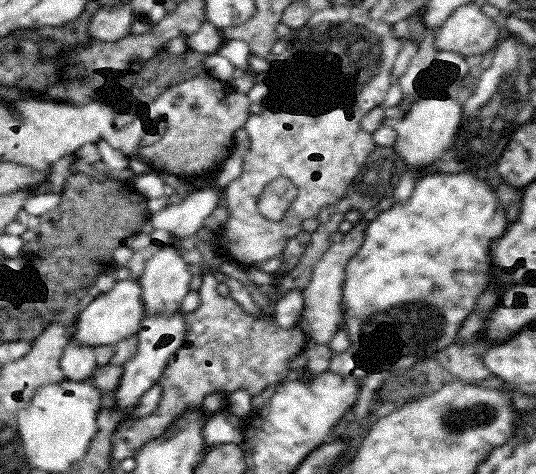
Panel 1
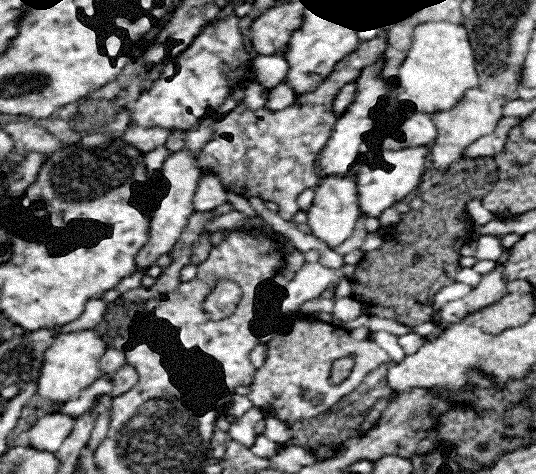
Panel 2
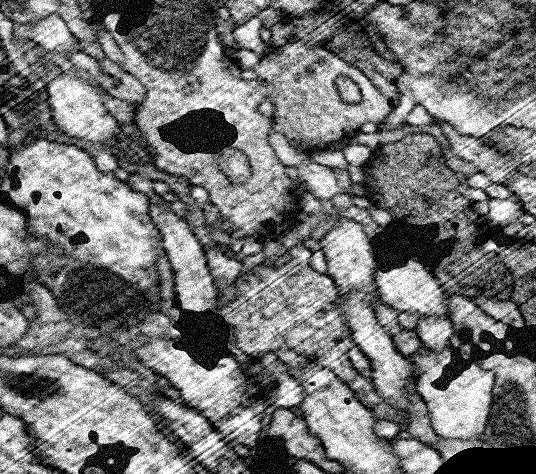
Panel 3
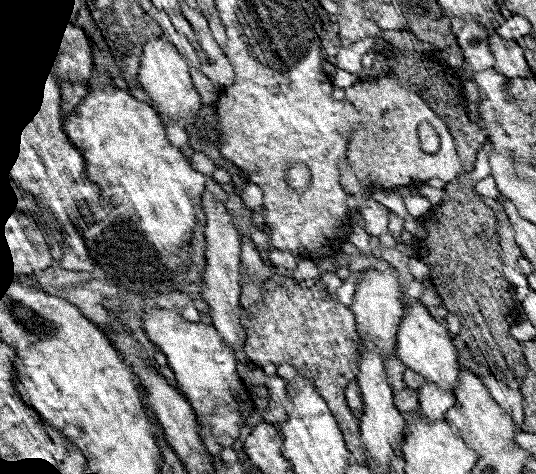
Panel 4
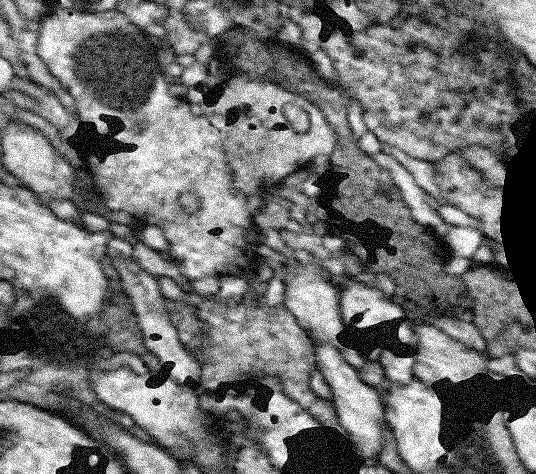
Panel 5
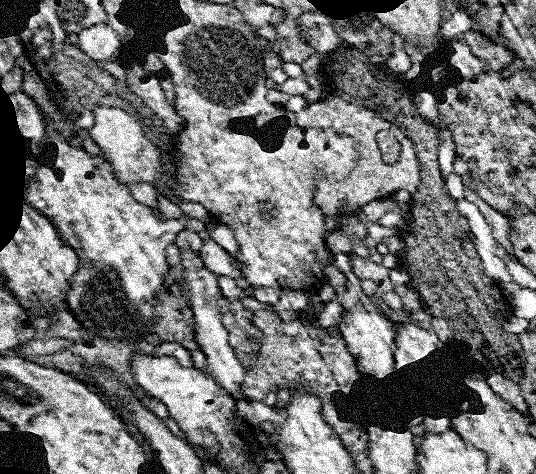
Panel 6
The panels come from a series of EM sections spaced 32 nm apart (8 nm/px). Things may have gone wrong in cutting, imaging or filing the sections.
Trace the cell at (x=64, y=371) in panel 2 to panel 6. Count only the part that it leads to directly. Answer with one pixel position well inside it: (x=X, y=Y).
(x=120, y=135)

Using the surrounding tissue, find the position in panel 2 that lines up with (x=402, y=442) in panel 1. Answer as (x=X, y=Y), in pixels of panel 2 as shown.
(x=93, y=58)

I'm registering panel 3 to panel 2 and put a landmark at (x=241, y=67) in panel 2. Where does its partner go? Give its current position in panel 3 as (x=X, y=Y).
(x=259, y=397)

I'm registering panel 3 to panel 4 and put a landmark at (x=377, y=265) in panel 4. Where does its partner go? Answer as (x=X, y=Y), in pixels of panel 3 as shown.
(x=338, y=224)

